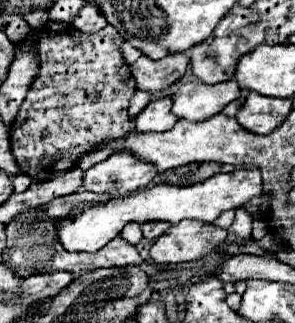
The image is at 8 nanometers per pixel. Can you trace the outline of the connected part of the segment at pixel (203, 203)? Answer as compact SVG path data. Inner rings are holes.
M250 166L246 170L236 170L232 174L216 174L192 186L156 184L156 186L140 188L126 196L110 198L108 202L96 202L84 208L82 214L76 214L68 220L66 218L58 220L58 226L56 226L58 240L62 240L62 246L68 252L96 252L102 246L106 246L110 240L114 240L128 222L144 224L144 222L164 220L170 224L178 224L180 220L186 220L186 218L214 222L222 212L236 210L244 202L248 202L252 196L260 196L260 194L262 194L262 178L256 166Z

